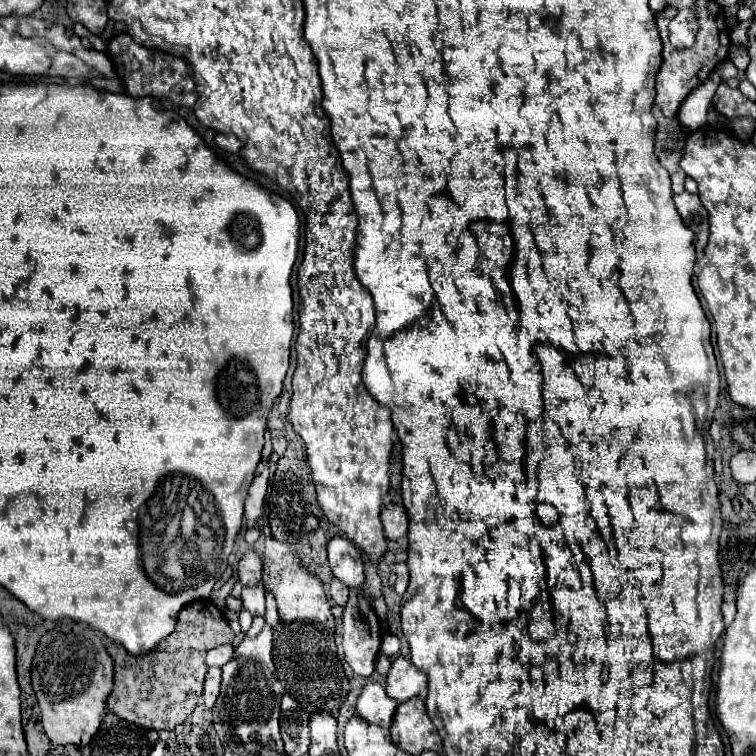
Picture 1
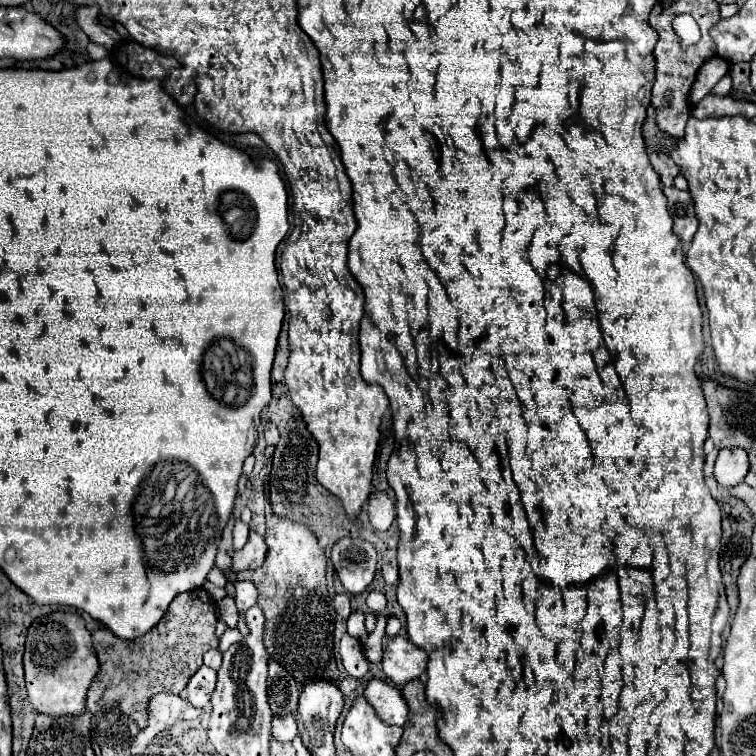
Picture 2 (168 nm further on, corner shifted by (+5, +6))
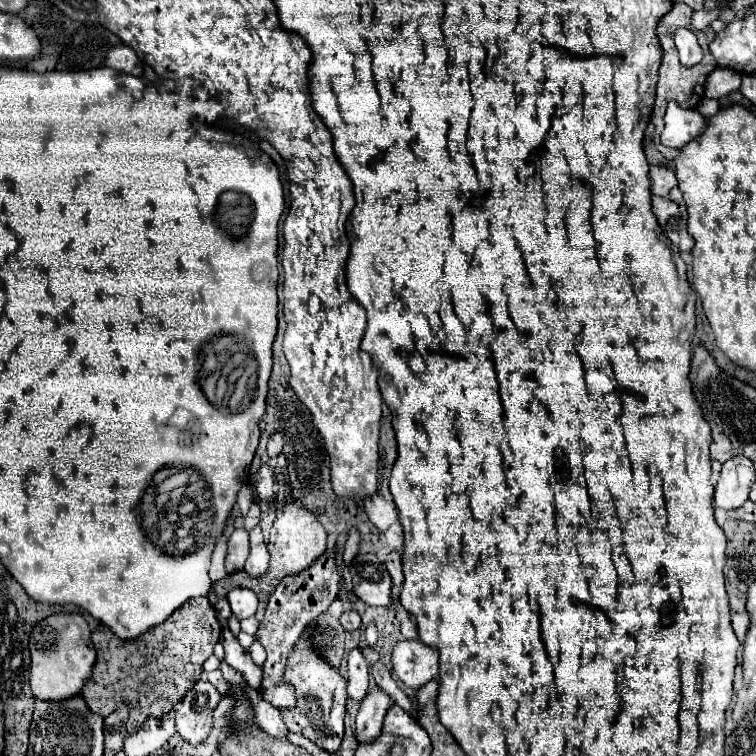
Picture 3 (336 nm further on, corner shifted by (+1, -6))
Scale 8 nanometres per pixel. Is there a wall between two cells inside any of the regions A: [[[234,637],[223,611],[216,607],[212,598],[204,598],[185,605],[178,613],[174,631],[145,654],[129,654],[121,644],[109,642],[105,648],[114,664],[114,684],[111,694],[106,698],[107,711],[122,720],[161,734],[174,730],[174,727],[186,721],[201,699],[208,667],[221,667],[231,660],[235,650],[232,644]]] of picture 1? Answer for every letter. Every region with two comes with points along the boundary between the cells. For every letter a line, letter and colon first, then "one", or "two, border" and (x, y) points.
A: two, border (231, 643), (223, 643), (210, 650), (204, 659), (207, 667)

